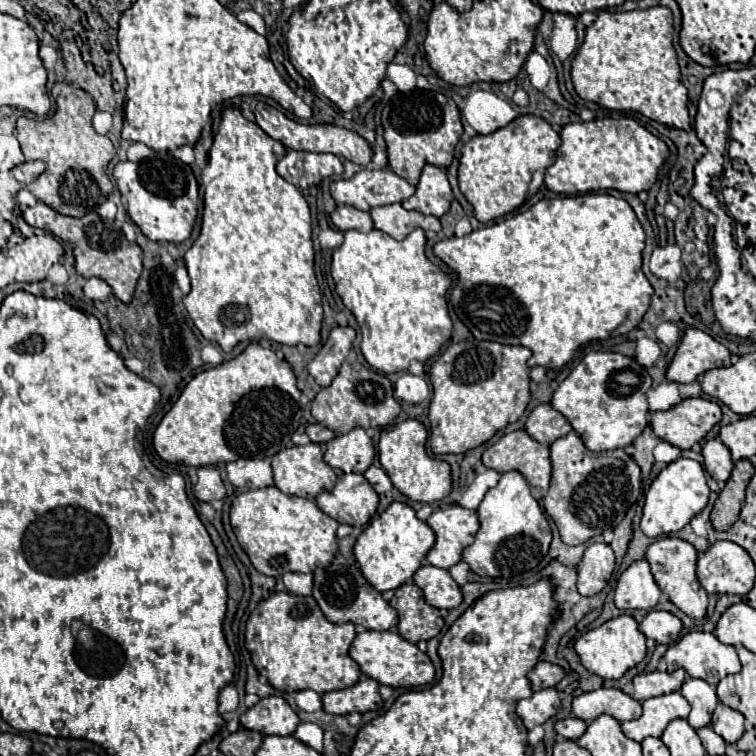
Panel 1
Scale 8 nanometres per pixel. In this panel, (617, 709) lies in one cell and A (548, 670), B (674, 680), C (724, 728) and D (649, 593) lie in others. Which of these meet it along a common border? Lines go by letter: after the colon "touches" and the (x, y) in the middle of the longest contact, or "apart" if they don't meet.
A: apart
B: touches (636, 699)
C: apart
D: apart

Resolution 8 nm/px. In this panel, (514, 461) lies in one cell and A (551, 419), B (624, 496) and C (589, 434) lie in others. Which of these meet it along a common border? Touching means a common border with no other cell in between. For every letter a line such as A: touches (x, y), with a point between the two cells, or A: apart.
A: touches (534, 438)
B: touches (551, 467)
C: apart

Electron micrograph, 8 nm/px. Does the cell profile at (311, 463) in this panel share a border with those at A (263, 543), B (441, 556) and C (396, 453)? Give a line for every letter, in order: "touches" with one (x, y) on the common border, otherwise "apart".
A: touches (293, 495)
B: apart
C: apart

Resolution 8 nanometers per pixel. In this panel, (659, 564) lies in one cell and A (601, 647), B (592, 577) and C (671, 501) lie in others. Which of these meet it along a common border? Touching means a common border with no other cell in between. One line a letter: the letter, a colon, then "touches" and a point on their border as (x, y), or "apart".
A: apart
B: apart
C: touches (664, 536)

